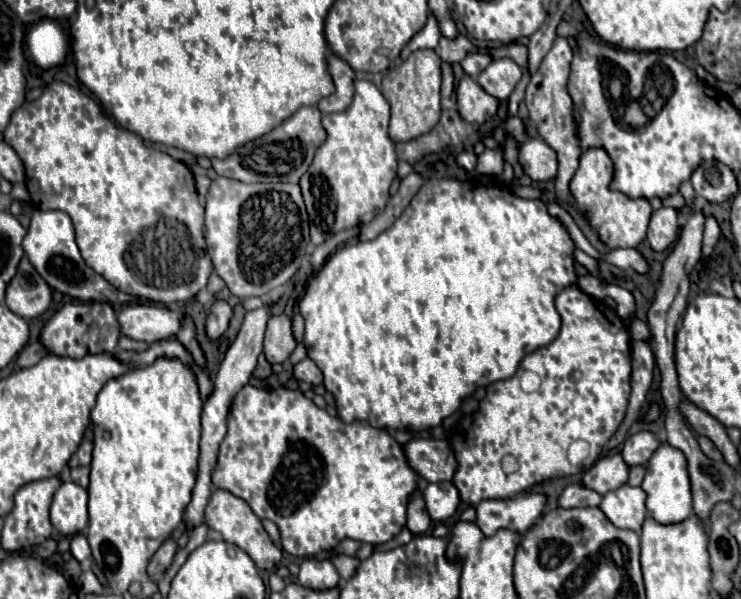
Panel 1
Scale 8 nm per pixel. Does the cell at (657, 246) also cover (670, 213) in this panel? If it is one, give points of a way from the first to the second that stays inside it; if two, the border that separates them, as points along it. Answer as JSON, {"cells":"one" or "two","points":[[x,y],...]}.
{"cells":"one","points":[[668,240]]}

